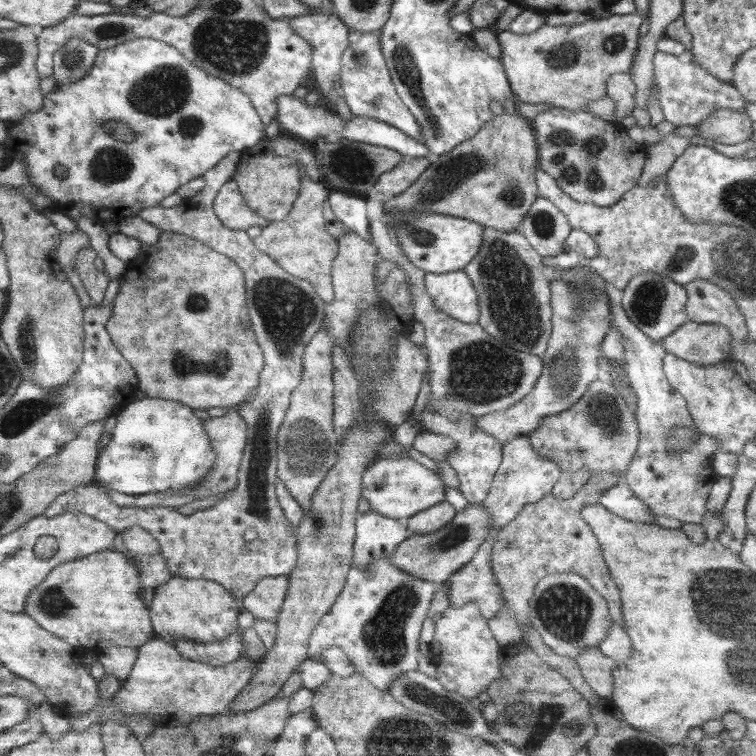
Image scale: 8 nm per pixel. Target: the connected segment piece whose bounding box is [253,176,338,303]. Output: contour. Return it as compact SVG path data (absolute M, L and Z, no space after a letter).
M308 176L302 178L298 198L292 205L288 217L284 221L272 221L262 228L262 234L253 240L253 244L261 252L272 257L284 271L306 280L325 303L331 303L335 299L331 266L338 256L337 239L326 231L323 216L323 204L327 201L329 193L320 182L314 182Z

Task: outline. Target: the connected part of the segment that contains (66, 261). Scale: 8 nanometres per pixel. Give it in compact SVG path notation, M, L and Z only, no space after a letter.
M76 228L74 232L62 232L60 234L60 244L58 248L59 263L68 281L78 293L83 308L97 306L97 302L93 301L84 289L74 266L75 257L78 256L78 252L84 250L84 248L88 248L88 246L90 246L89 237L85 232L78 230L78 228Z

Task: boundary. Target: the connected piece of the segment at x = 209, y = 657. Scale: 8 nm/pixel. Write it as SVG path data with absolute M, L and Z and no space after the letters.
M239 630L228 635L224 640L204 644L179 638L175 647L184 658L210 666L224 666L229 662L237 661L244 650L243 638Z

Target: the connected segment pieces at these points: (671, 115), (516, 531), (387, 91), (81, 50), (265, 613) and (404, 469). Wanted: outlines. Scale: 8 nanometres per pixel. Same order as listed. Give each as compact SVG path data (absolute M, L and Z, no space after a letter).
M657 50L653 56L653 75L665 120L677 127L696 125L708 119L715 108L746 111L746 99L734 85L722 82L692 62L681 62L677 56Z
M595 472L584 487L568 500L545 494L538 502L526 504L516 515L497 530L497 539L492 545L491 567L495 581L500 585L505 607L487 623L501 648L514 647L522 642L521 622L529 620L529 600L541 578L561 572L573 572L583 576L607 602L613 622L624 628L623 602L617 584L612 580L603 552L581 515L587 504L598 504L600 495L617 485L624 472Z
M349 30L349 43L341 56L342 95L353 116L371 116L420 141L420 125L398 96L380 48L380 37L381 33L378 30L376 32Z
M72 37L53 56L53 76L57 86L84 79L94 68L99 48L87 40Z
M289 575L261 578L256 586L243 597L240 604L255 618L272 621L278 618L288 588Z
M392 453L389 457L377 458L363 472L361 483L361 496L368 500L373 510L377 510L382 516L388 518L410 518L417 512L423 511L425 508L430 508L435 504L445 501L446 486L440 480L440 476L416 462L408 455L397 455Z

